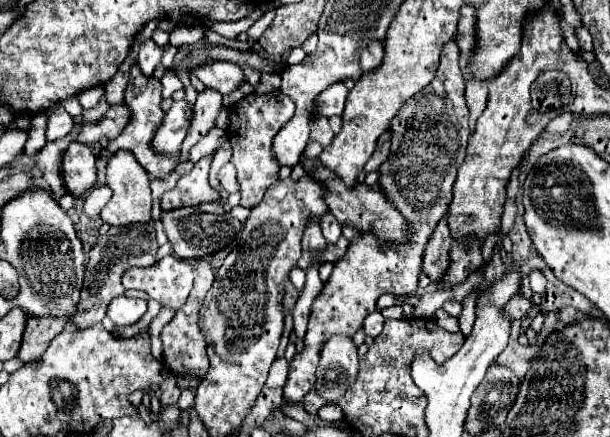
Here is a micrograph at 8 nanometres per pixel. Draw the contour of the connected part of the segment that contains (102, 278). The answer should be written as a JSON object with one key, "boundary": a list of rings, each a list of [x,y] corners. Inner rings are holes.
{"boundary":[[[131,224],[131,226],[115,226],[109,228],[105,236],[99,236],[97,244],[89,252],[89,260],[85,266],[85,284],[81,290],[81,302],[79,310],[75,314],[75,328],[89,328],[97,322],[103,320],[107,306],[113,298],[121,296],[123,284],[121,276],[125,270],[131,266],[151,266],[155,264],[157,256],[157,238],[155,238],[155,228],[153,224]]]}

